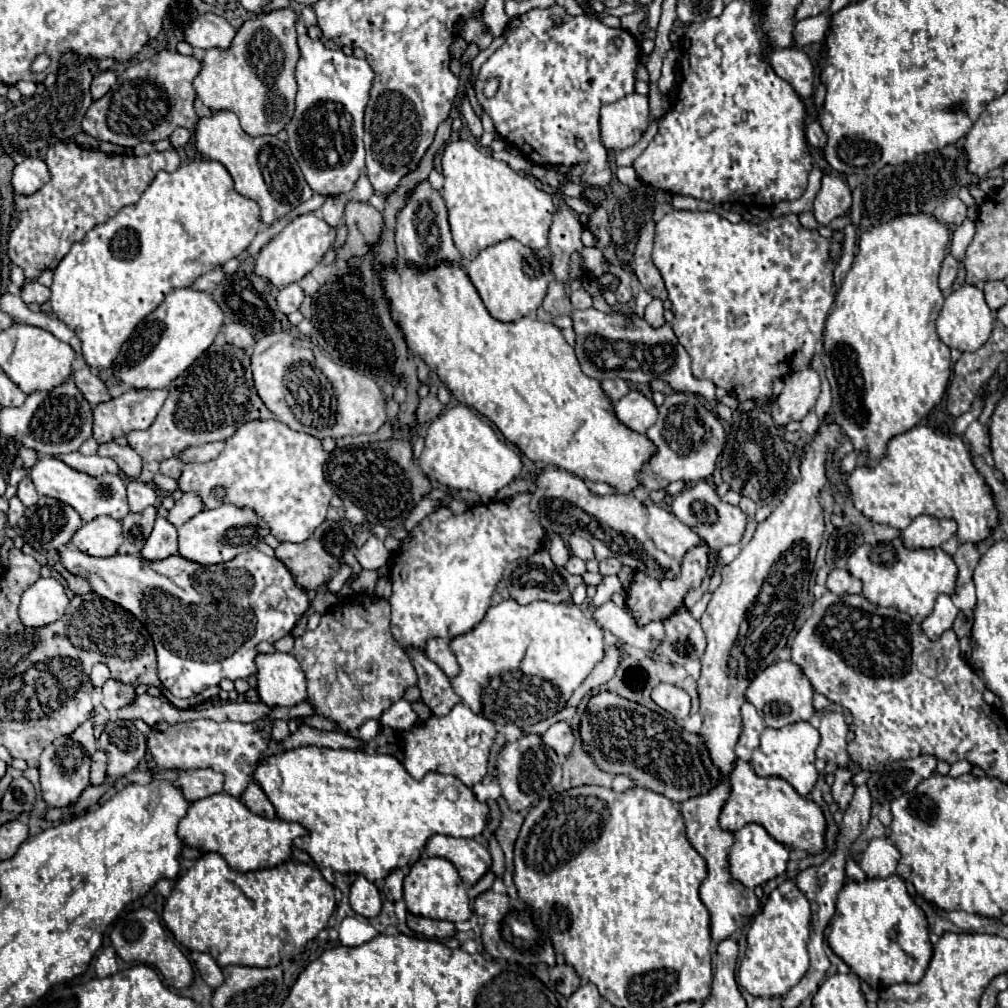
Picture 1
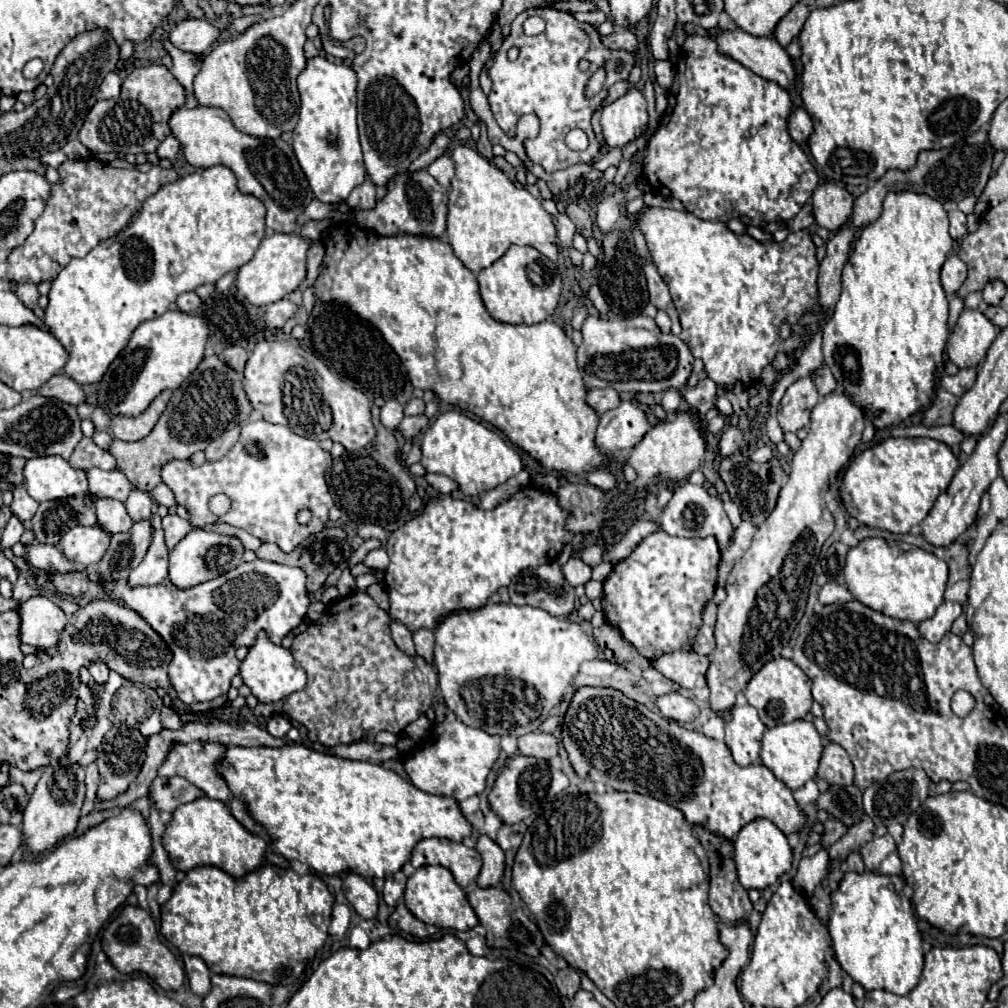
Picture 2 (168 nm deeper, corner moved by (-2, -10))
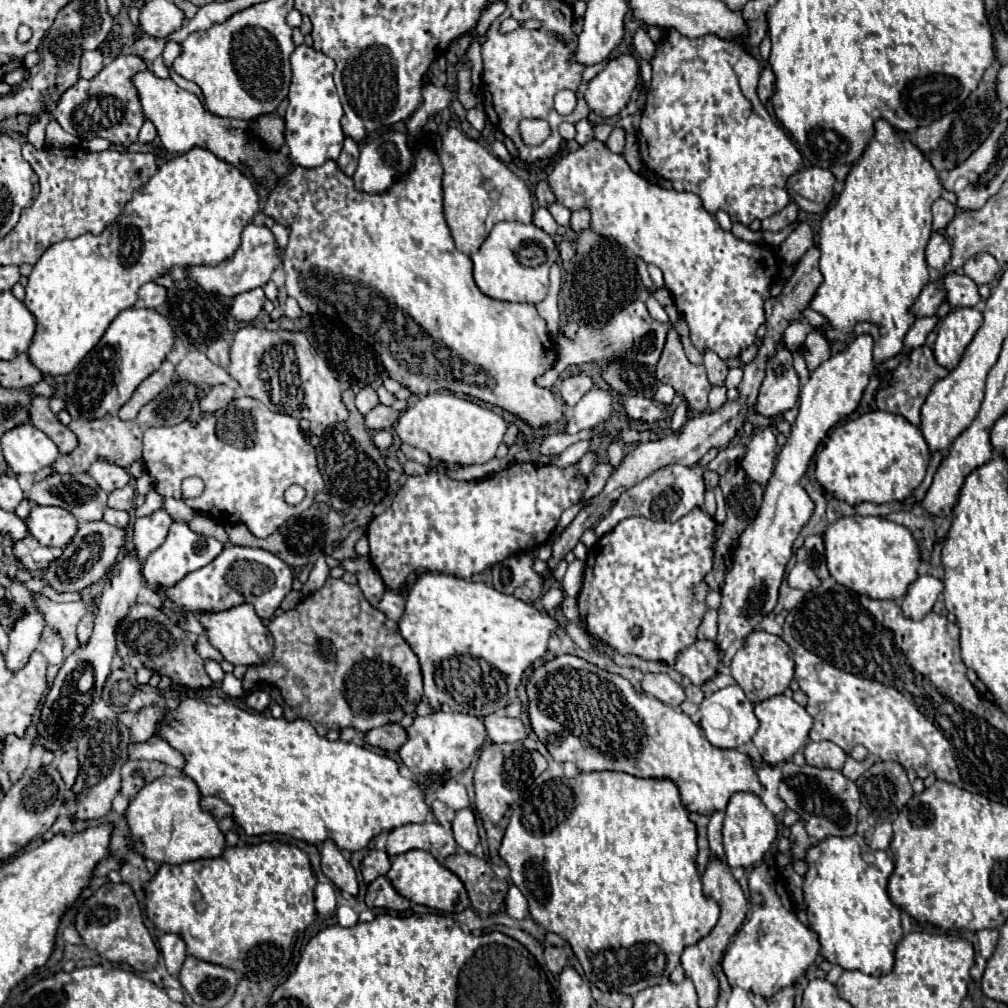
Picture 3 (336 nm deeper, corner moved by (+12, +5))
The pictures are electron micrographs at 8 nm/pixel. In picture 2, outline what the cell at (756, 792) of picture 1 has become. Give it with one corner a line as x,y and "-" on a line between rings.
579,688
571,700
571,706
563,718
563,746
569,752
569,760
581,778
601,782
613,790
639,792
667,802
683,812
689,824
699,824
711,834
721,838
735,838
737,832
757,820
771,820
785,836
799,832
807,816
795,802
791,790
775,778
775,774
763,764
739,766
725,742
717,742
699,732
681,728
675,720
667,720
643,704
637,704
613,688

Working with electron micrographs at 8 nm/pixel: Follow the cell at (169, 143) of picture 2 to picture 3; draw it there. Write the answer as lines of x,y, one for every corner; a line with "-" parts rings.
145,121
143,127
141,127
141,131
139,131
139,141
141,143
151,143
155,139
155,135
157,135
155,125
151,121

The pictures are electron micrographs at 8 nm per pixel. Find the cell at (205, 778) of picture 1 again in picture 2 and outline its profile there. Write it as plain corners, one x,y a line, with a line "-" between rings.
157,776
149,790
149,798
155,800
159,812
167,812
167,814
203,796
205,796
203,790
199,790
197,786
193,786
189,780
181,776
171,776
171,778

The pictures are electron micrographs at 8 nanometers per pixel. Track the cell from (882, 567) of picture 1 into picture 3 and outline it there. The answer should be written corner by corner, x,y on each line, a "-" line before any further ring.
843,515
825,529
823,543
825,563
831,577
839,585
871,599
899,601
905,595
905,585
917,577
921,563
919,545
909,529
881,517

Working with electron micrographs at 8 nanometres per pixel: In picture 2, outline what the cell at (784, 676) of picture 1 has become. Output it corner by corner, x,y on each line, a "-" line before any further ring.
775,658
771,662
767,662
755,674
755,680
751,680
751,684
747,684
743,694
745,694
747,702
757,708
759,718
763,720
763,724
767,728
805,718
805,714
811,710
811,704
813,704
811,680
799,666
795,666
791,660
785,660
785,658

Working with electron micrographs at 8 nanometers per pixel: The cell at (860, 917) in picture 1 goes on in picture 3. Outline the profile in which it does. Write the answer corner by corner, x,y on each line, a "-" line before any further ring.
863,835
827,837
807,849
805,905
811,929
819,935
821,955
843,969
857,969
867,975
885,975
893,969
895,945
901,939
901,909
893,905
887,893
887,881
893,873
893,861
885,851
873,851
875,861
865,863
861,847
867,847

